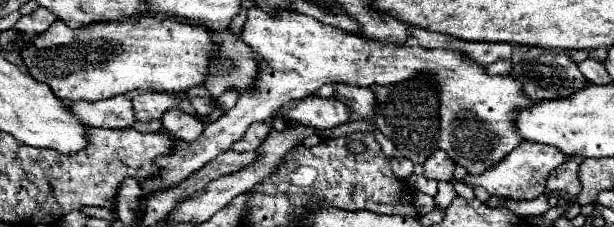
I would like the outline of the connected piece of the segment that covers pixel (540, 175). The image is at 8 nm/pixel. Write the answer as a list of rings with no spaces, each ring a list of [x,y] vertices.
[[[525,141],[523,145],[515,147],[499,165],[495,165],[493,169],[485,171],[483,175],[475,177],[475,175],[467,175],[465,185],[475,187],[481,185],[489,191],[489,195],[497,195],[497,197],[507,197],[507,199],[515,199],[515,201],[523,201],[523,199],[535,199],[539,195],[543,195],[543,185],[549,177],[549,173],[553,169],[557,169],[559,165],[563,165],[567,161],[567,155],[551,145],[543,145],[543,143],[529,143]]]

